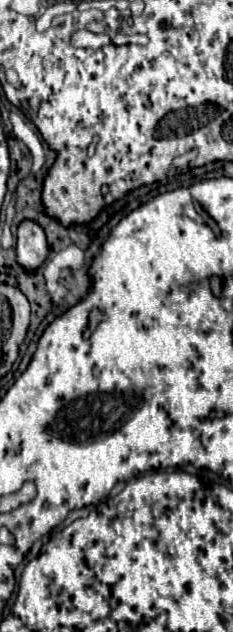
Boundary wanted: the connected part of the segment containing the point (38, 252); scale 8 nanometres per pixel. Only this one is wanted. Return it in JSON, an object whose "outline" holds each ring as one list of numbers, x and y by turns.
{"outline":[[21,220,17,228,17,262,25,270,33,272,43,264,47,254,49,248,43,228,35,220]]}

